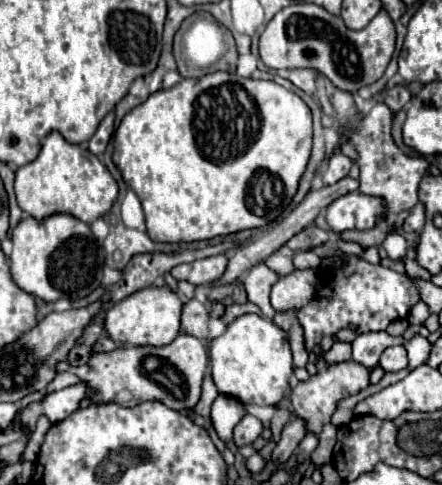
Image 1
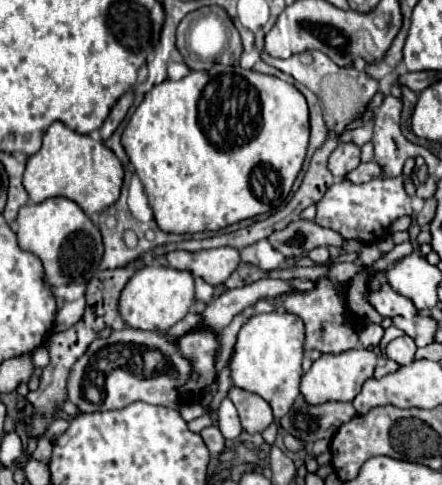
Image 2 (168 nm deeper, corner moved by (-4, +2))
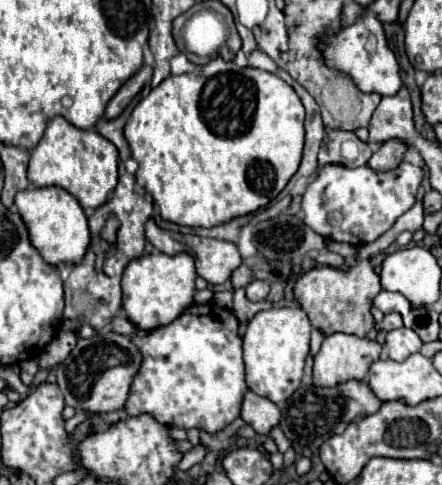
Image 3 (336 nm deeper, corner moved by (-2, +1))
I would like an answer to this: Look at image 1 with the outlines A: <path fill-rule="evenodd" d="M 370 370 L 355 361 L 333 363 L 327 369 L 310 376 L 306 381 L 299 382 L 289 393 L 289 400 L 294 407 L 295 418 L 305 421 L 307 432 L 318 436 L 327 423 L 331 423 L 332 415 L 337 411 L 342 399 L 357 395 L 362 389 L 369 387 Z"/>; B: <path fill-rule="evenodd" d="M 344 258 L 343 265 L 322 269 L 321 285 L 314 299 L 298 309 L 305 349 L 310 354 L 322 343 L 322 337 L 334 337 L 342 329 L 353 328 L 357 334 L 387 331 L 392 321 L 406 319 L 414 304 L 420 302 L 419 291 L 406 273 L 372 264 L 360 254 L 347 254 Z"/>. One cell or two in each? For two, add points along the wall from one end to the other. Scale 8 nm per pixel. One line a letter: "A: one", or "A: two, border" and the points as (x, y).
A: one
B: one

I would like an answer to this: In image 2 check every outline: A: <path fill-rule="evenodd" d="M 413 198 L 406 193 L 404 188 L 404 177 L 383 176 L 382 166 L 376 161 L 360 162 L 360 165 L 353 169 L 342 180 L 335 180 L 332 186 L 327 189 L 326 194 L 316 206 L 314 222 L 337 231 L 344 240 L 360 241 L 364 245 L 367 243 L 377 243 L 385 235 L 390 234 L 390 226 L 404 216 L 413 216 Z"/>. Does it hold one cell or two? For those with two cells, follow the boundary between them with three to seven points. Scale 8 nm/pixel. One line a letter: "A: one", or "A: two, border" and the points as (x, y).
A: two, border (382, 176), (380, 175), (361, 183), (355, 183), (345, 178)

